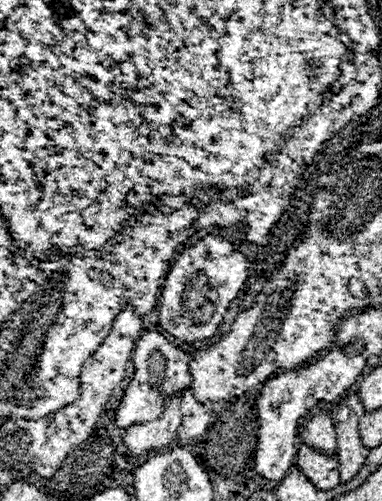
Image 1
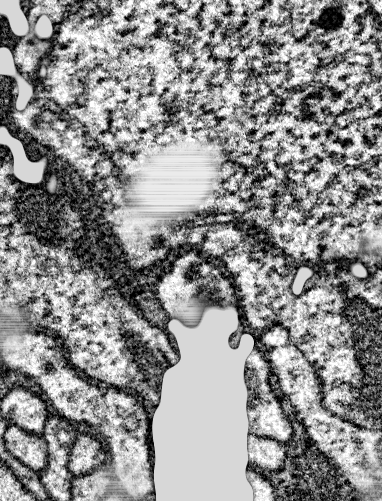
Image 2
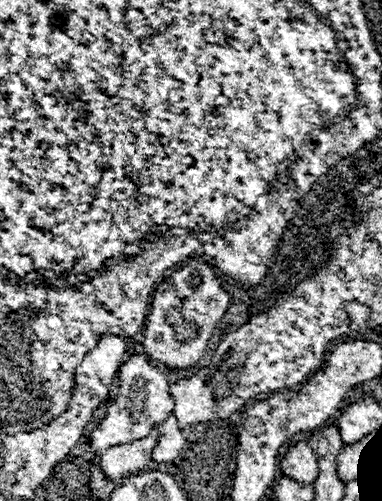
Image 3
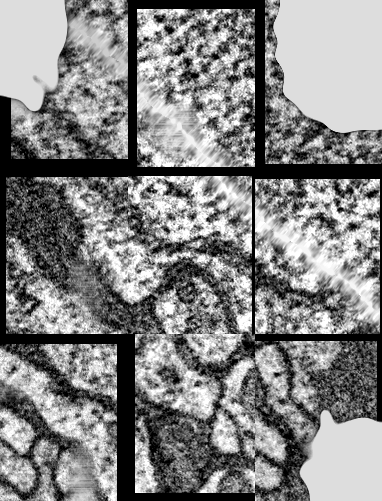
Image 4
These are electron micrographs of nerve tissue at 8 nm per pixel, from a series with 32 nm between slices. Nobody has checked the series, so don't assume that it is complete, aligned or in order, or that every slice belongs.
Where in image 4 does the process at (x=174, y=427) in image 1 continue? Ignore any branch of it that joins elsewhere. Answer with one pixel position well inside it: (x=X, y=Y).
(x=259, y=472)

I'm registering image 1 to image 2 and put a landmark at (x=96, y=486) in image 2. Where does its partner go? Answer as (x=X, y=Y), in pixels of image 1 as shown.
(x=312, y=469)

